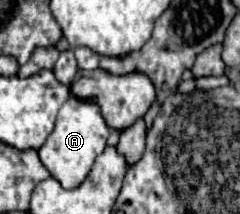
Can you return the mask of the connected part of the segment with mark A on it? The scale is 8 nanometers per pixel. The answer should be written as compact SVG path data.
M70 96L60 108L56 128L48 136L46 144L38 150L38 156L46 166L46 170L52 174L52 178L56 178L62 184L62 188L78 188L88 176L96 156L102 154L102 150L106 148L108 136L110 130L100 114L100 108L92 102Z

